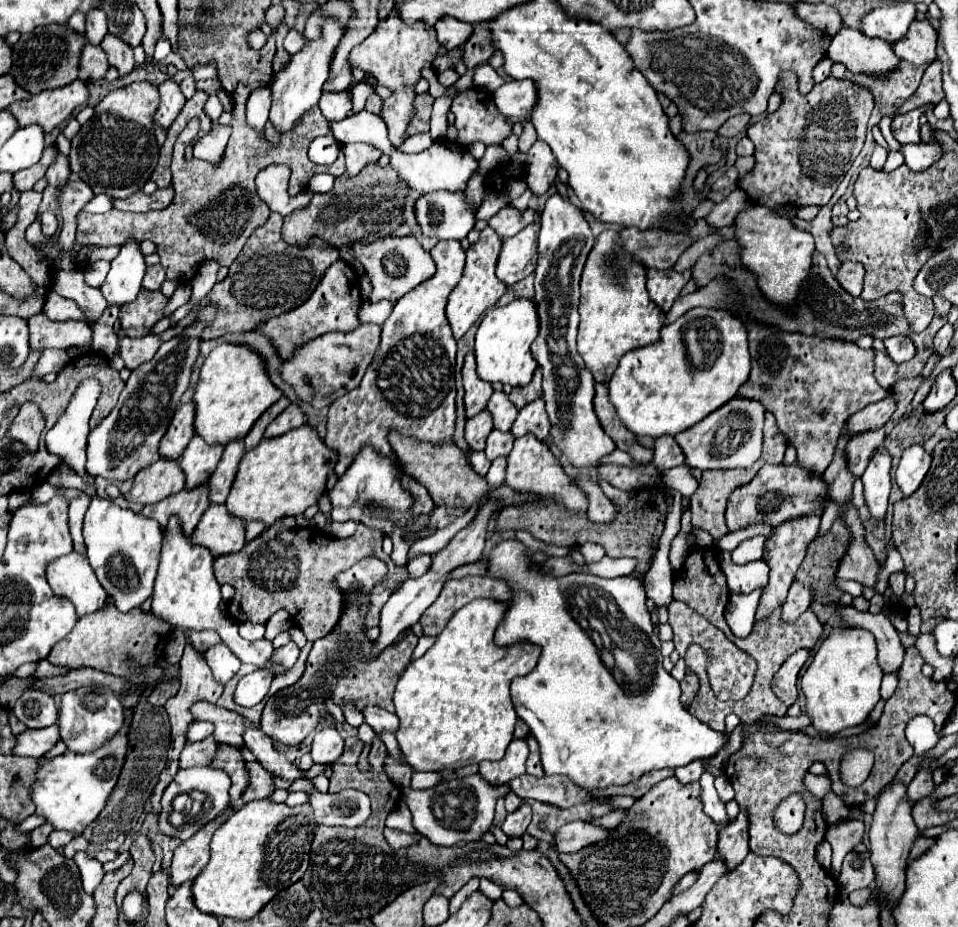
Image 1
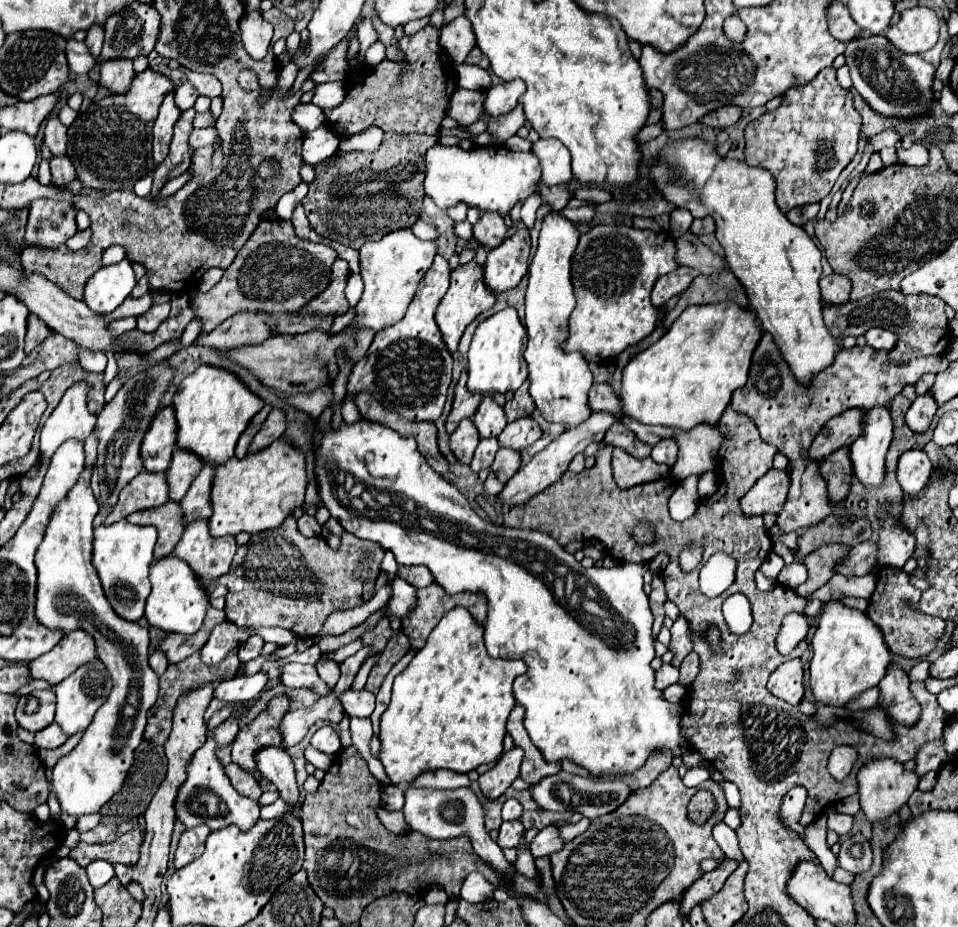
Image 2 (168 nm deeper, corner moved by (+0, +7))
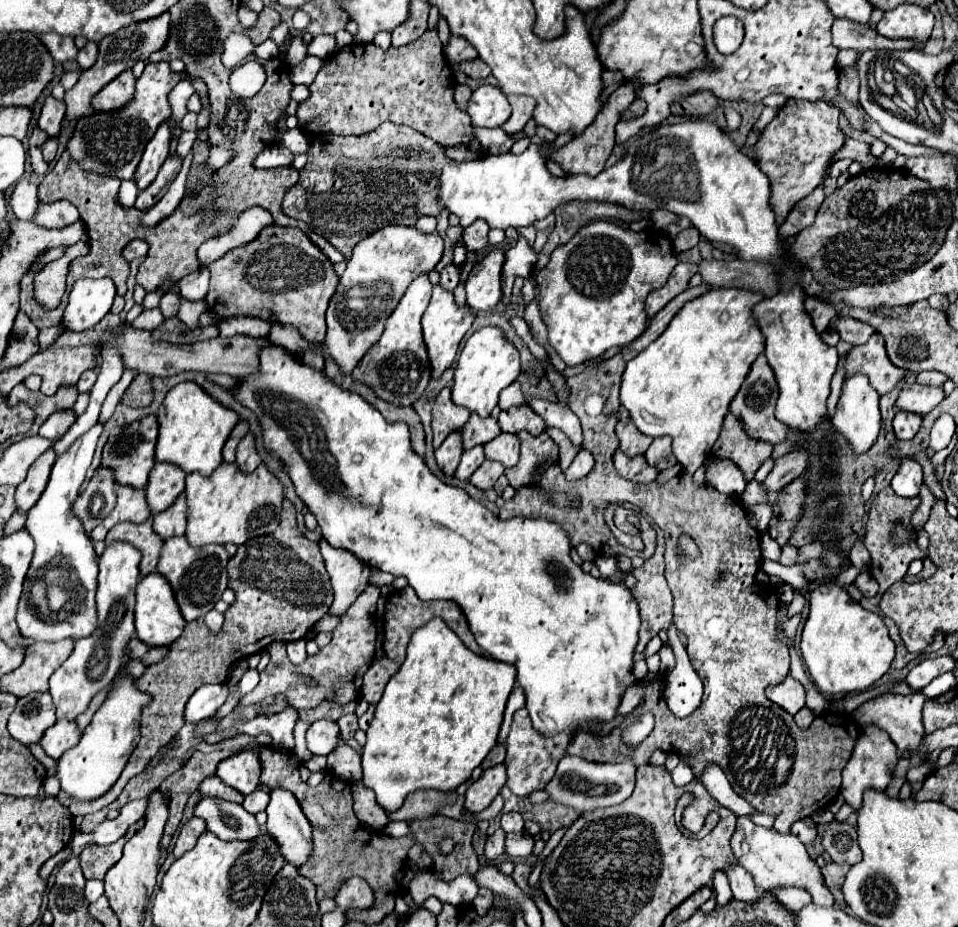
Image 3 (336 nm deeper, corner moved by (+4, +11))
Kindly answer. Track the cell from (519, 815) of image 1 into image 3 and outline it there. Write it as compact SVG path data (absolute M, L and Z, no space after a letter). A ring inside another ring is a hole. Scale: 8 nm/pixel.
M497 829L493 835L489 835L489 839L485 843L485 857L489 861L495 861L503 853L505 853L505 831Z

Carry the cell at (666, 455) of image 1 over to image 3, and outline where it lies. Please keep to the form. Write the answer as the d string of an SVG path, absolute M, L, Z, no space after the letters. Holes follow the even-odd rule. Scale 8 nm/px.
M655 437L649 449L645 451L645 459L647 463L655 465L659 471L675 465L677 459L673 457L673 451L671 451L671 437Z

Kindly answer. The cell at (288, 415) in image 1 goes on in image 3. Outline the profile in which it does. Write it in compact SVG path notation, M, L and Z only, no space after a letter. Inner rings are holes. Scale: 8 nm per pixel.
M247 433L239 445L237 445L237 459L235 465L243 471L255 471L255 467L261 463L261 455L255 447L255 435Z

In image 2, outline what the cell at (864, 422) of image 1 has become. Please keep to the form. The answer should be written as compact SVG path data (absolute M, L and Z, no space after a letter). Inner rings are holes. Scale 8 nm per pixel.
M847 409L845 413L829 419L815 437L815 441L811 443L809 459L823 461L833 451L851 445L853 439L857 439L863 431L861 419L863 419L861 409Z

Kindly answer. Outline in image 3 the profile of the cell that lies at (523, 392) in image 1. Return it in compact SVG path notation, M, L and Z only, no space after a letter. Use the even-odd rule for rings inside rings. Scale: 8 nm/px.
M527 403L501 411L499 425L501 425L501 431L507 431L507 433L519 433L527 427L533 427L533 435L539 435L545 429L545 421L539 419L539 415Z

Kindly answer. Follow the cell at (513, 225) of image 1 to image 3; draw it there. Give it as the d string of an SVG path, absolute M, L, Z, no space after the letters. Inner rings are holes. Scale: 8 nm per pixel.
M479 219L475 223L471 223L465 231L463 231L463 241L467 245L469 251L481 251L489 245L489 239L487 239L487 233L489 233L489 225L485 219Z

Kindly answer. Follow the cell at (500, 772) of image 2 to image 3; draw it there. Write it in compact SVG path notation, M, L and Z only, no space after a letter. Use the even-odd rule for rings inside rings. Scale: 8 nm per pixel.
M503 763L485 769L483 775L477 781L473 781L467 789L465 809L471 811L471 813L479 813L485 807L489 807L489 803L501 791L505 781L507 781L507 769L505 769Z

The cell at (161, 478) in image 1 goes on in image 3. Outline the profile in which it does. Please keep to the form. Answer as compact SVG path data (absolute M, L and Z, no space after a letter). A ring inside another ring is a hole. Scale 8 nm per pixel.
M117 485L117 505L109 513L109 517L91 531L91 539L105 539L107 531L119 523L119 521L133 521L133 523L143 523L151 515L151 507L147 503L145 489L135 489L127 485Z

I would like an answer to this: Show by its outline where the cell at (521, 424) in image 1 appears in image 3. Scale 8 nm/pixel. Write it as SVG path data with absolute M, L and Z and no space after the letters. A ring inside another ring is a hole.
M501 433L485 445L487 459L501 461L505 467L513 467L519 459L519 437L511 433Z

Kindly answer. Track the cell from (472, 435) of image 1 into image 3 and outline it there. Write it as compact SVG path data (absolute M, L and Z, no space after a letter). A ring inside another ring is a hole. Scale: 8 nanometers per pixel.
M451 431L447 435L447 439L443 441L443 445L435 451L435 459L437 459L439 467L445 471L445 475L453 475L457 471L461 455L463 455L461 431Z

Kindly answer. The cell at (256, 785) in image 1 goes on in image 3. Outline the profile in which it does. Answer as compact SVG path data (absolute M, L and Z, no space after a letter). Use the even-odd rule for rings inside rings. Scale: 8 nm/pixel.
M211 775L207 777L201 785L199 785L199 793L201 797L223 797L227 801L233 801L233 803L243 803L243 795L239 791L235 791L233 787L229 787L227 783L223 783L219 779L219 775Z

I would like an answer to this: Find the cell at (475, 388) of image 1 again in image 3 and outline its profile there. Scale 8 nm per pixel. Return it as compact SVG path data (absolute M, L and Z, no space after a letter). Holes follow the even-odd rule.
M445 387L433 405L433 447L437 449L451 429L461 429L469 419L469 411L451 401L451 389Z

